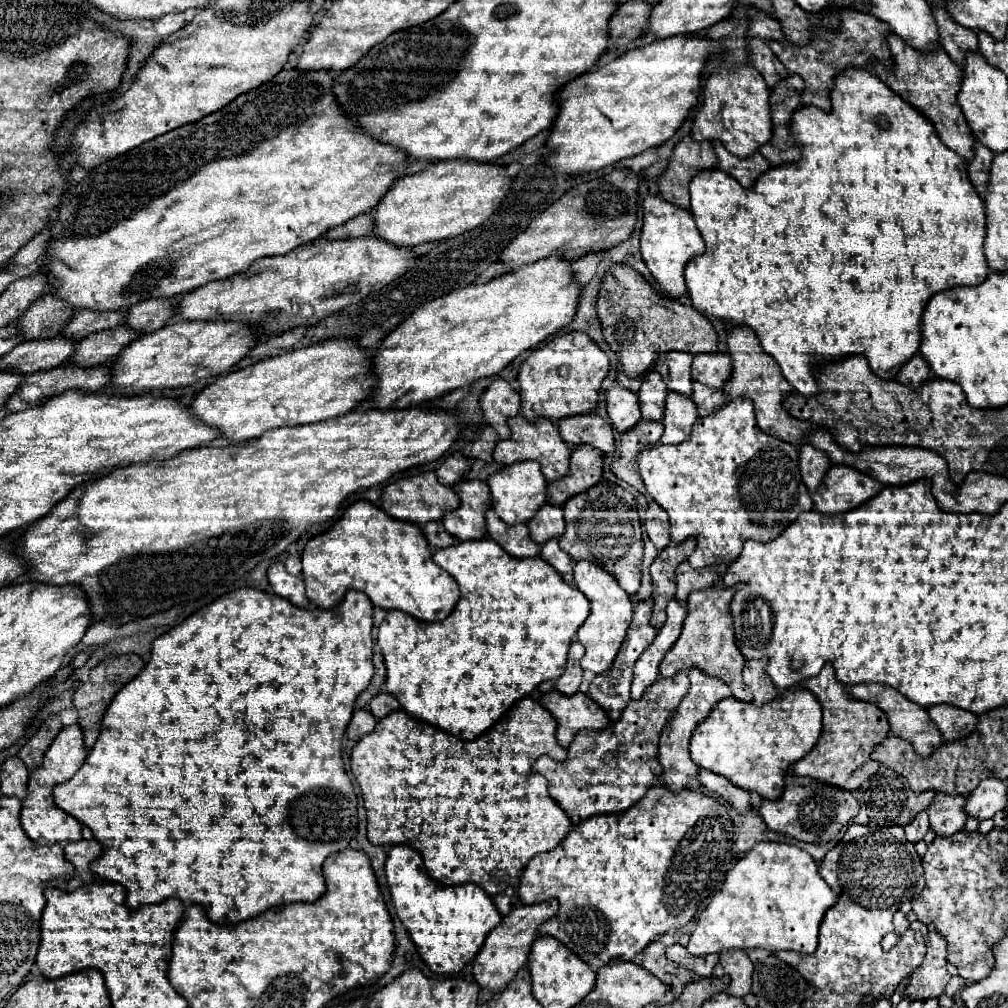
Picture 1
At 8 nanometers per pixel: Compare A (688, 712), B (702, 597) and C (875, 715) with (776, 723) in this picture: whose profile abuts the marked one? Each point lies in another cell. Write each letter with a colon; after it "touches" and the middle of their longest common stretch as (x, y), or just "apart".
A: touches (697, 726)
B: touches (740, 699)
C: touches (821, 721)

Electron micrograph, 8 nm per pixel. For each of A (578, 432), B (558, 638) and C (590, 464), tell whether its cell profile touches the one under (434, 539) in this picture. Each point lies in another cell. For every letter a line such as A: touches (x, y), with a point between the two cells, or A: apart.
A: apart
B: touches (446, 547)
C: apart

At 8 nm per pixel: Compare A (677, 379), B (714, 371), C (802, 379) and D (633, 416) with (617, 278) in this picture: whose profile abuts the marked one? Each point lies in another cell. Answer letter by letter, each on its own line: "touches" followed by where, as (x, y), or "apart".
A: touches (672, 350)
B: touches (705, 352)
C: touches (697, 309)
D: touches (627, 388)

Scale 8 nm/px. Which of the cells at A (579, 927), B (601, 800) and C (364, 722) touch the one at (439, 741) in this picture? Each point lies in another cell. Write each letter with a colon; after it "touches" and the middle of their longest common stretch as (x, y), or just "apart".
A: touches (546, 851)
B: touches (548, 785)
C: touches (368, 732)

